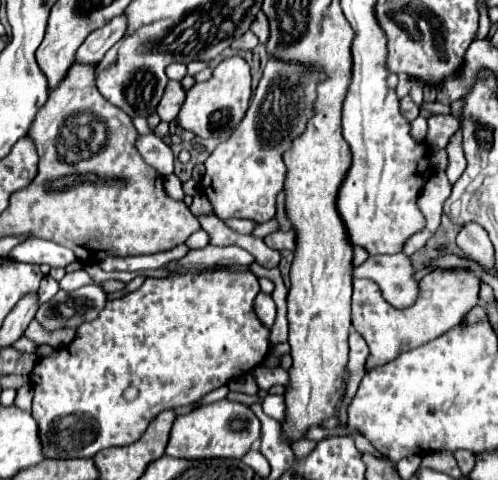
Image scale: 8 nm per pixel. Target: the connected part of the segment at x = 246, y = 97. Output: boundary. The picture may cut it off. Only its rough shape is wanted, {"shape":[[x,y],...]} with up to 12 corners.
{"shape":[[232,56],[194,84],[176,124],[222,138],[250,104],[250,66]]}

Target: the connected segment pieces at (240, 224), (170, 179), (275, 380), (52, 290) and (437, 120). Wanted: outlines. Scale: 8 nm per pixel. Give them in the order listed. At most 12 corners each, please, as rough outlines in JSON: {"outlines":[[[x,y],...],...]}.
{"outlines":[[[226,220],[232,230],[252,234],[252,220]],[[166,176],[166,194],[174,200],[184,200],[178,176]],[[259,365],[253,377],[266,391],[276,384],[286,385],[288,373],[281,367]],[[50,276],[42,280],[38,290],[38,306],[58,292],[58,282]],[[434,114],[428,118],[426,142],[446,148],[460,128],[458,118]]]}

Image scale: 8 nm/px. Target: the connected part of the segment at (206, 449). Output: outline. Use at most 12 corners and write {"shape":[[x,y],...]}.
{"shape":[[232,400],[178,416],[166,454],[242,458],[256,414]]}

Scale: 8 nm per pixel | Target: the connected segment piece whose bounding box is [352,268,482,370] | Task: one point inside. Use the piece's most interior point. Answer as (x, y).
(441, 304)

